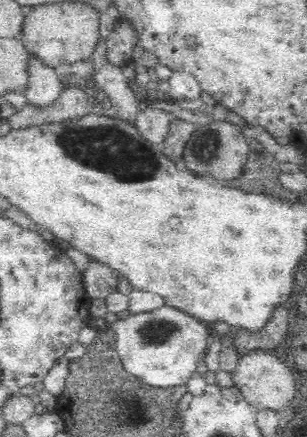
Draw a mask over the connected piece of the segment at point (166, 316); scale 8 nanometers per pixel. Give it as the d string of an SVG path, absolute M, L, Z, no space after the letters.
M168 305L151 312L142 312L125 320L109 324L116 337L115 349L123 367L146 384L158 388L178 386L183 388L187 380L196 373L198 362L204 359L208 348L210 325Z

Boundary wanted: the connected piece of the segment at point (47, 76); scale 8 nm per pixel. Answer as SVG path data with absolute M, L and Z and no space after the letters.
M28 52L28 82L24 88L27 102L36 106L52 104L65 88L53 68Z

